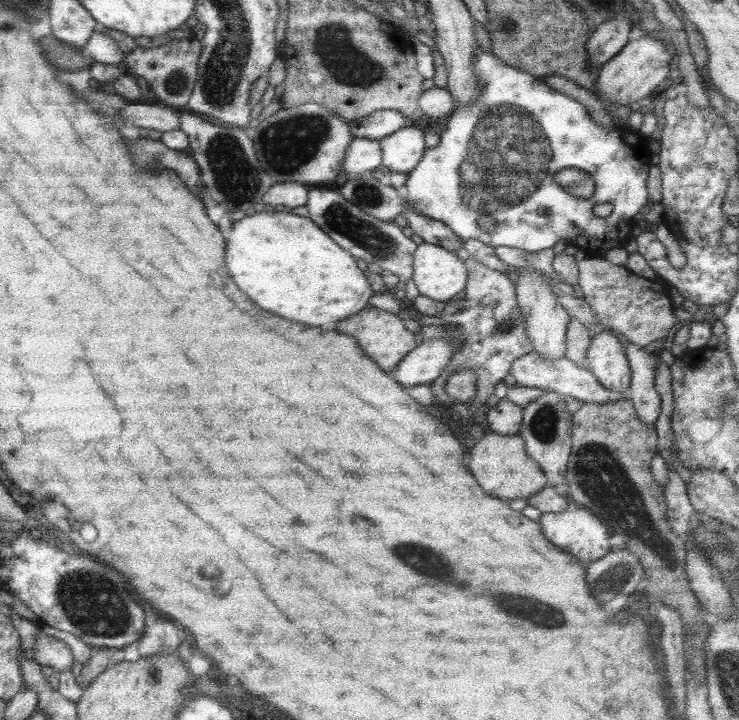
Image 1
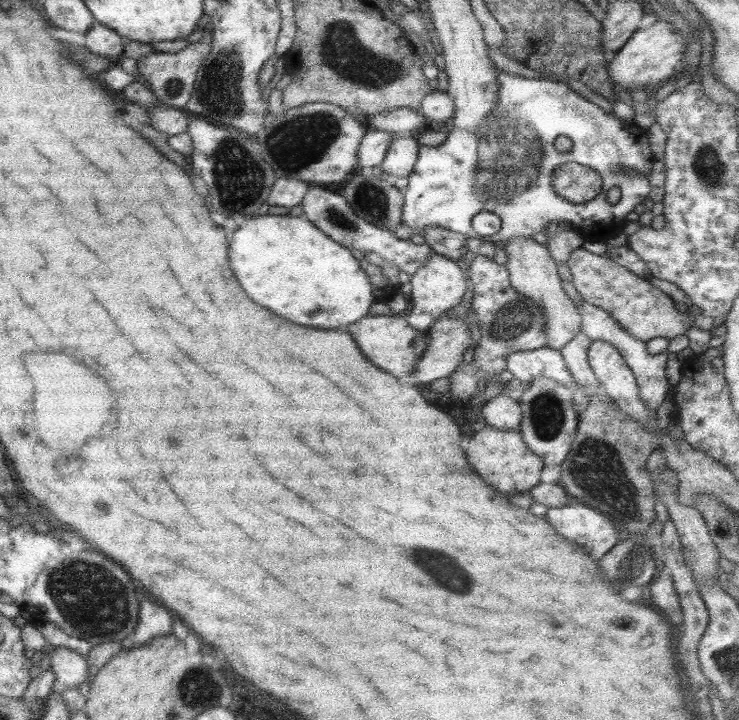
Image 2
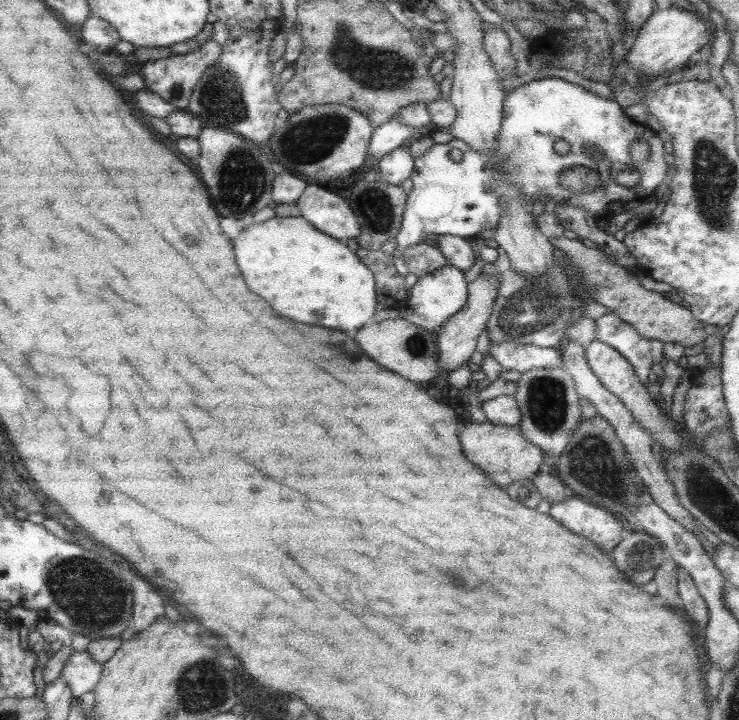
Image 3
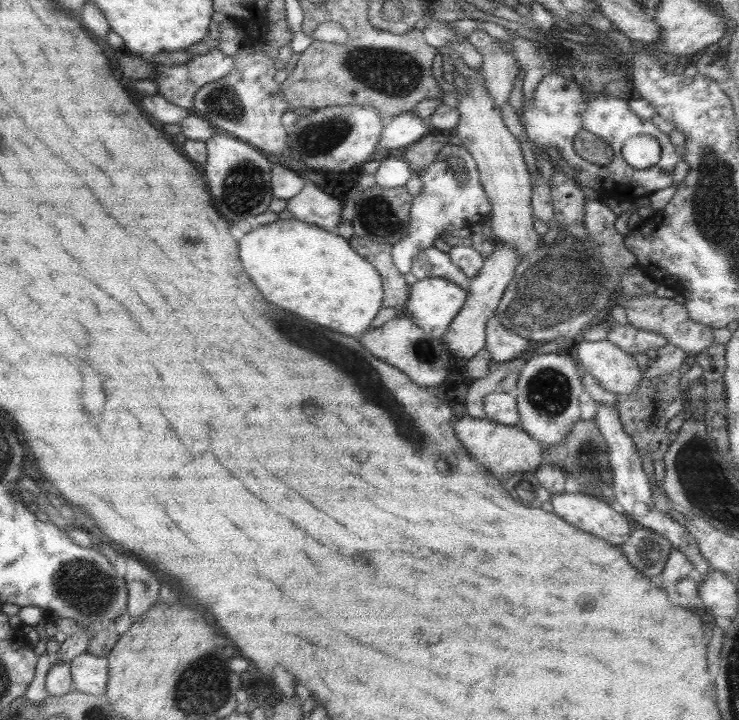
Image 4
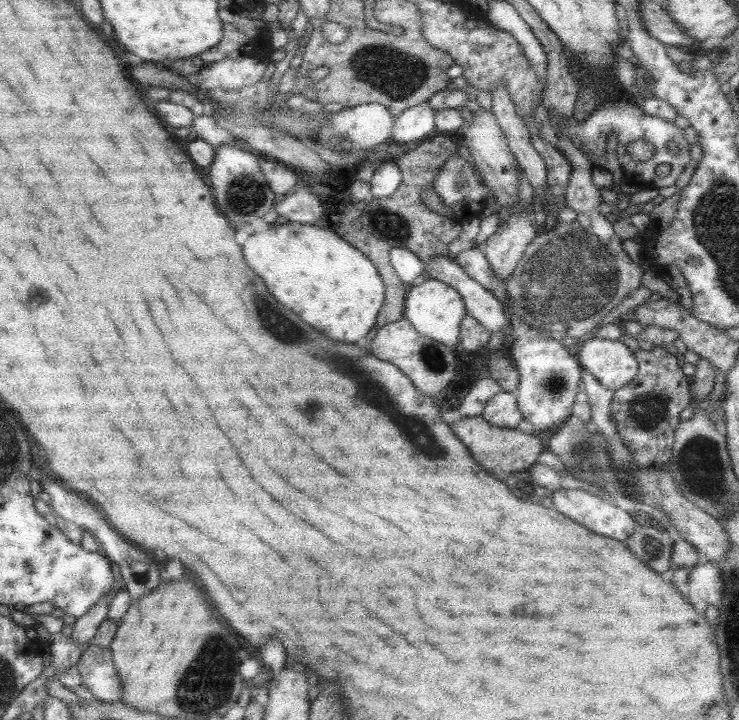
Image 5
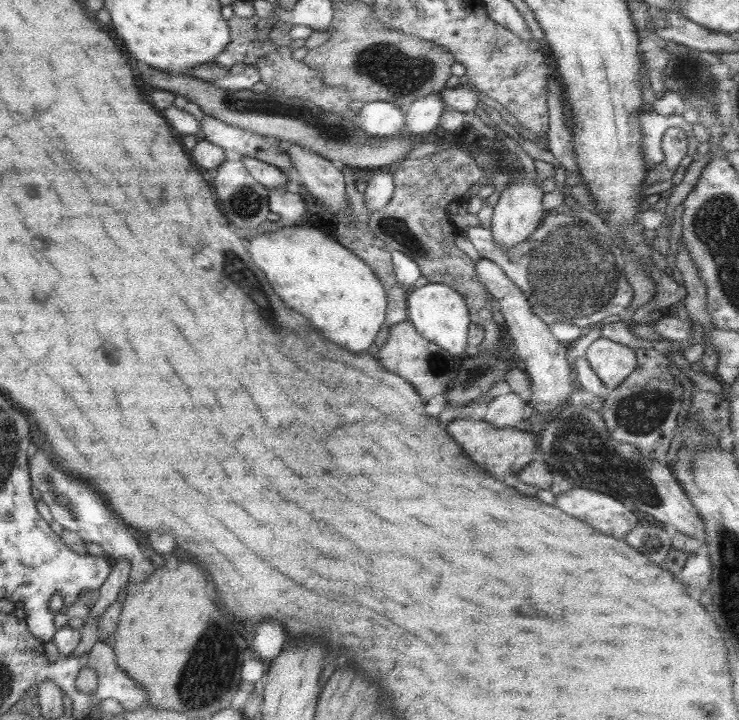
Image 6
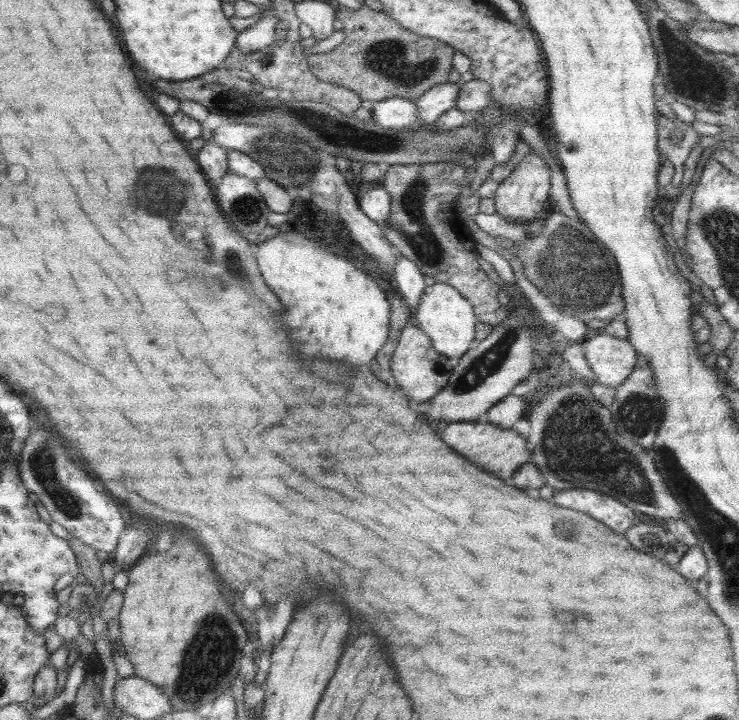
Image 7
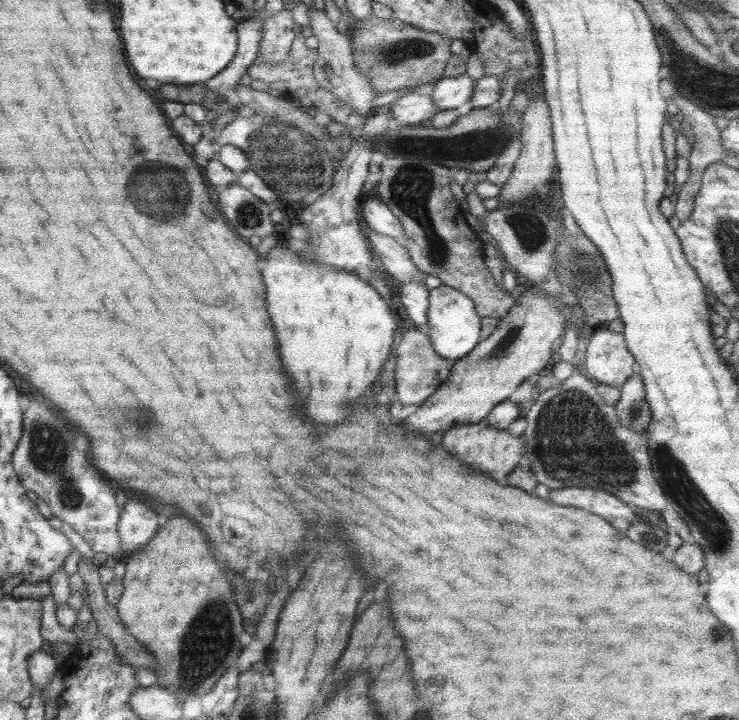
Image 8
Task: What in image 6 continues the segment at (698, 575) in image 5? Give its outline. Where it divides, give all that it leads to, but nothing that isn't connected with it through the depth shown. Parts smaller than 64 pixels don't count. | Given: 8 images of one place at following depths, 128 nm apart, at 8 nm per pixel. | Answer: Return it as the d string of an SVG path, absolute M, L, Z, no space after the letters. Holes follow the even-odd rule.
M695 552L686 555L685 563L679 571L674 572L681 584L687 584L691 588L691 598L699 598L699 592L709 587L712 564L706 555Z

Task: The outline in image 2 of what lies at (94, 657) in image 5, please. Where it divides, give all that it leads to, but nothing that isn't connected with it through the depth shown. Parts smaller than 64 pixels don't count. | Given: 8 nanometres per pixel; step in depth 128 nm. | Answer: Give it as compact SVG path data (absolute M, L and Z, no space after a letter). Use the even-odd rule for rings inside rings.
M63 647L49 652L49 668L53 672L52 692L78 691L80 684L90 681L88 665L84 656Z

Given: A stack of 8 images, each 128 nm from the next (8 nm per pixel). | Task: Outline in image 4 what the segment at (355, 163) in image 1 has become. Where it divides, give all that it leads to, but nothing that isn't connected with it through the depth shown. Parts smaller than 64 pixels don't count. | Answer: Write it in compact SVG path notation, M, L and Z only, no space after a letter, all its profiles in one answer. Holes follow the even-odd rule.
M411 110L393 116L381 128L378 147L385 148L386 150L391 150L391 148L402 150L427 134L426 127L427 123L421 121Z

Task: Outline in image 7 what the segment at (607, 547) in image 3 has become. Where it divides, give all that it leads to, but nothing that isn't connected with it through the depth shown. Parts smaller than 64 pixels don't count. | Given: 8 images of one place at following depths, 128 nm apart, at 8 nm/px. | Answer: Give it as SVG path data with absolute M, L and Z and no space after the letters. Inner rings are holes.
M554 490L553 504L583 512L619 534L623 534L631 525L639 521L637 514L627 508L627 505L591 490L565 490L565 492Z

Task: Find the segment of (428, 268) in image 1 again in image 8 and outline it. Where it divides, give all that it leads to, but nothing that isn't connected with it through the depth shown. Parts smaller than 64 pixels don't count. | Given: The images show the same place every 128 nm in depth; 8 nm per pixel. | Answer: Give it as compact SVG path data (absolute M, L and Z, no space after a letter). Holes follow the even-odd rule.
M443 285L428 290L426 323L428 337L431 348L441 358L451 363L463 358L481 339L480 320L473 302L462 292Z

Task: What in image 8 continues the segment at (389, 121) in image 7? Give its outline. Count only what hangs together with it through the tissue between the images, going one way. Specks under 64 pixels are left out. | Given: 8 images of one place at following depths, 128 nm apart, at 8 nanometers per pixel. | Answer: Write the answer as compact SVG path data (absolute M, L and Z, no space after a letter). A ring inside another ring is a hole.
M411 91L389 104L391 118L401 123L401 126L416 126L427 120L435 113L435 105L431 95L421 95L418 91Z

